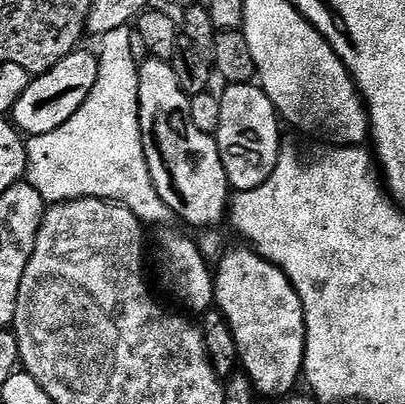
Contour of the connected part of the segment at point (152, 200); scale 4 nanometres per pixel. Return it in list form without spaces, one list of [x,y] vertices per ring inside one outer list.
[[[105,49],[99,53],[99,79],[87,95],[87,103],[55,131],[47,135],[29,137],[27,151],[27,180],[47,203],[78,201],[84,197],[98,197],[101,201],[111,201],[125,205],[146,226],[161,225],[174,220],[175,214],[163,203],[155,191],[155,183],[145,162],[145,148],[141,142],[139,123],[139,57],[129,49]]]

